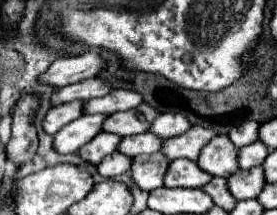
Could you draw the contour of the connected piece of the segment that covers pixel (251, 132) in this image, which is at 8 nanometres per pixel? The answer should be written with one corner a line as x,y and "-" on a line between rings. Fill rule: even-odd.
245,121
237,127
233,127
229,131
229,139
233,141
235,147
245,147
245,145
257,141
259,139
259,123
257,121

